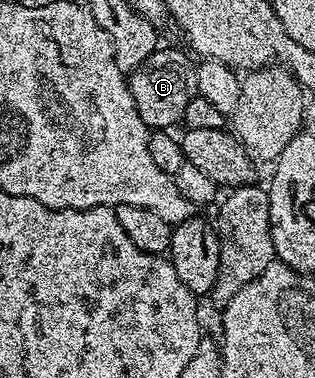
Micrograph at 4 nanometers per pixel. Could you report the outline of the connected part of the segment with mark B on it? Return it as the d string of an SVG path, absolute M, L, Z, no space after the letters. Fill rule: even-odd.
M158 47L136 70L128 73L129 93L135 98L135 110L139 110L139 118L143 118L150 130L169 130L174 127L172 124L180 125L185 118L187 102L197 95L197 64L194 57L185 52Z

